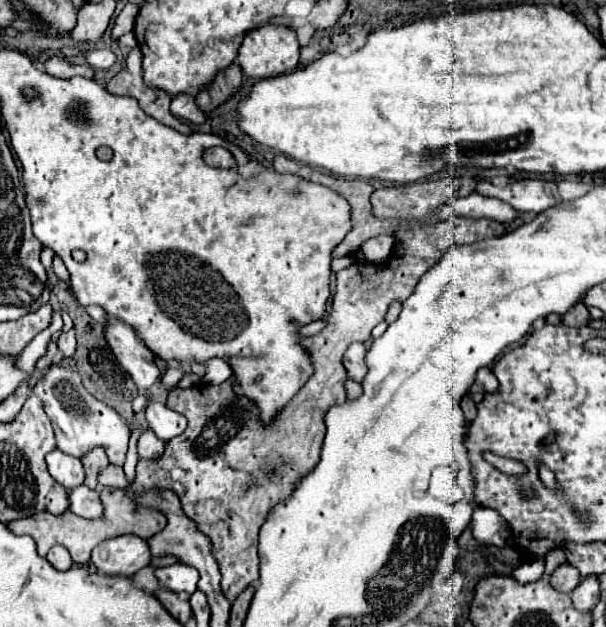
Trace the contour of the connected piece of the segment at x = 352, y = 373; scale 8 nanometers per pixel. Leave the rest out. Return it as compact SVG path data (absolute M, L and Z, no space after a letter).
M353 342L349 346L349 350L345 352L345 358L343 358L343 364L347 368L347 374L349 378L353 378L355 382L363 382L365 376L367 376L367 364L365 364L365 354L367 354L367 348L363 342Z

